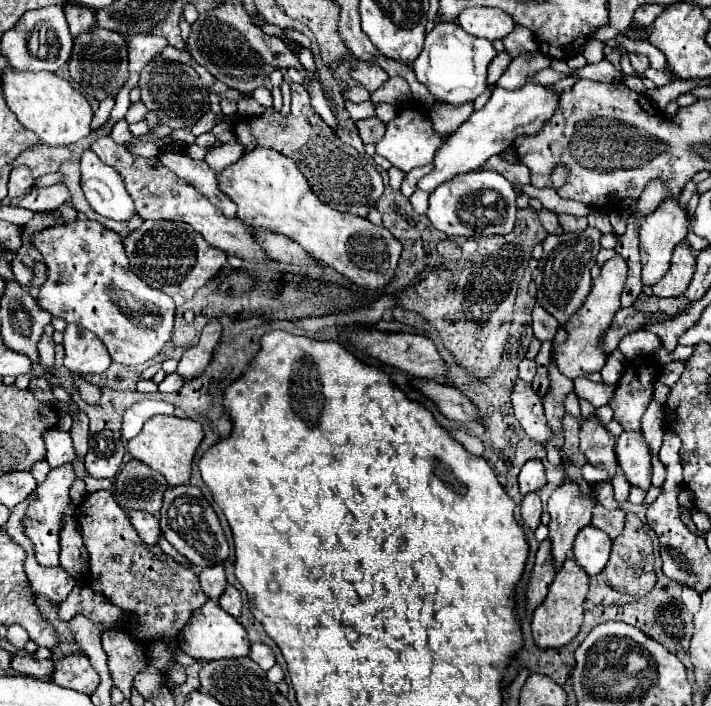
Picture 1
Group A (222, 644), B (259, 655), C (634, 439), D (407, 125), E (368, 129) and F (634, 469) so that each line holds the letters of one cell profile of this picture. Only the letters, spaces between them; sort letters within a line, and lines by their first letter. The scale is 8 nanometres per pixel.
A
B
C F
D
E

